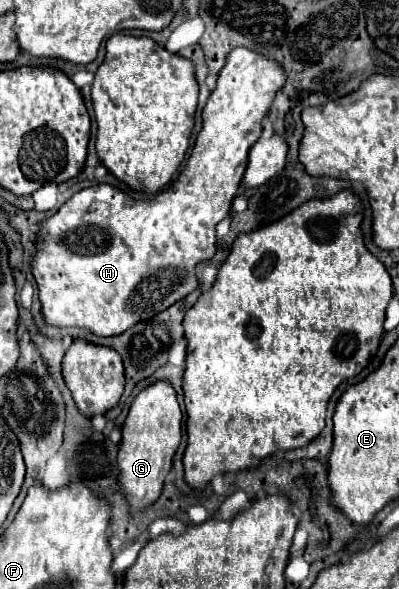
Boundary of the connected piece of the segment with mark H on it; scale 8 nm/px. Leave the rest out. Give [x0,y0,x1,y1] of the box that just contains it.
[33,46,287,336]

